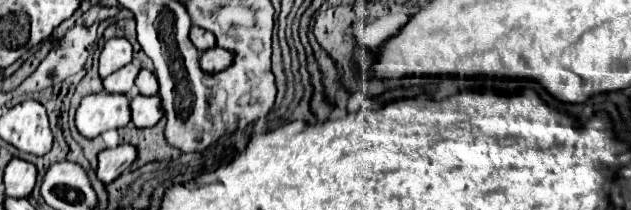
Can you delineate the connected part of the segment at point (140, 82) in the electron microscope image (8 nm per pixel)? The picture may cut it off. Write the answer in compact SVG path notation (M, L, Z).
M144 70L144 72L138 74L136 86L138 86L138 92L144 94L144 96L158 94L158 80L156 80L154 72L150 72L150 70Z

